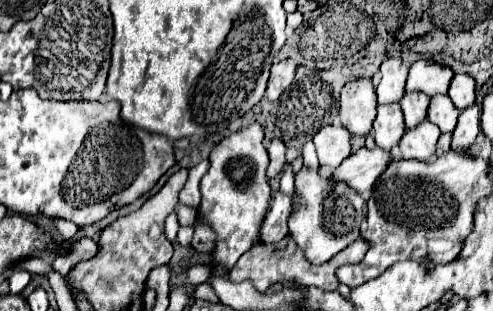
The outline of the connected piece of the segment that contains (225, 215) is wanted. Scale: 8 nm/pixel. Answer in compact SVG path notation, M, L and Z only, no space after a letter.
M250 124L236 132L230 132L210 150L210 168L200 180L200 212L204 220L214 228L218 244L214 250L216 262L224 264L228 270L238 258L252 248L258 240L258 228L268 212L270 186L266 180L268 152L262 144L264 128L260 124Z

